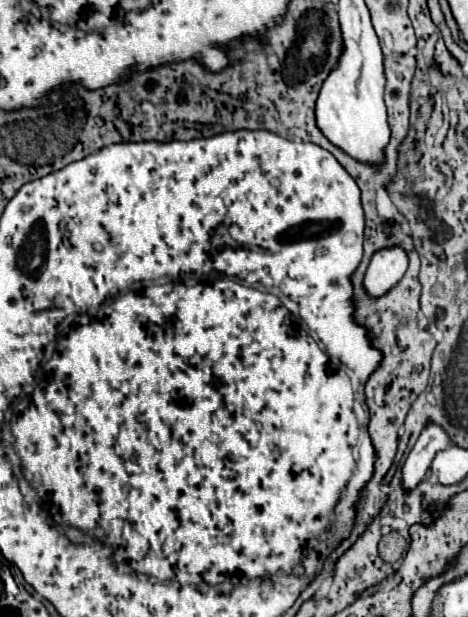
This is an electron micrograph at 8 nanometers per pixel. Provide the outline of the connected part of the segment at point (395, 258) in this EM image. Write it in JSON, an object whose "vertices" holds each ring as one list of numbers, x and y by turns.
{"vertices":[[399,246,375,252,363,278,363,288,367,296,371,298,385,296,403,278,405,270,407,270,407,254]]}

